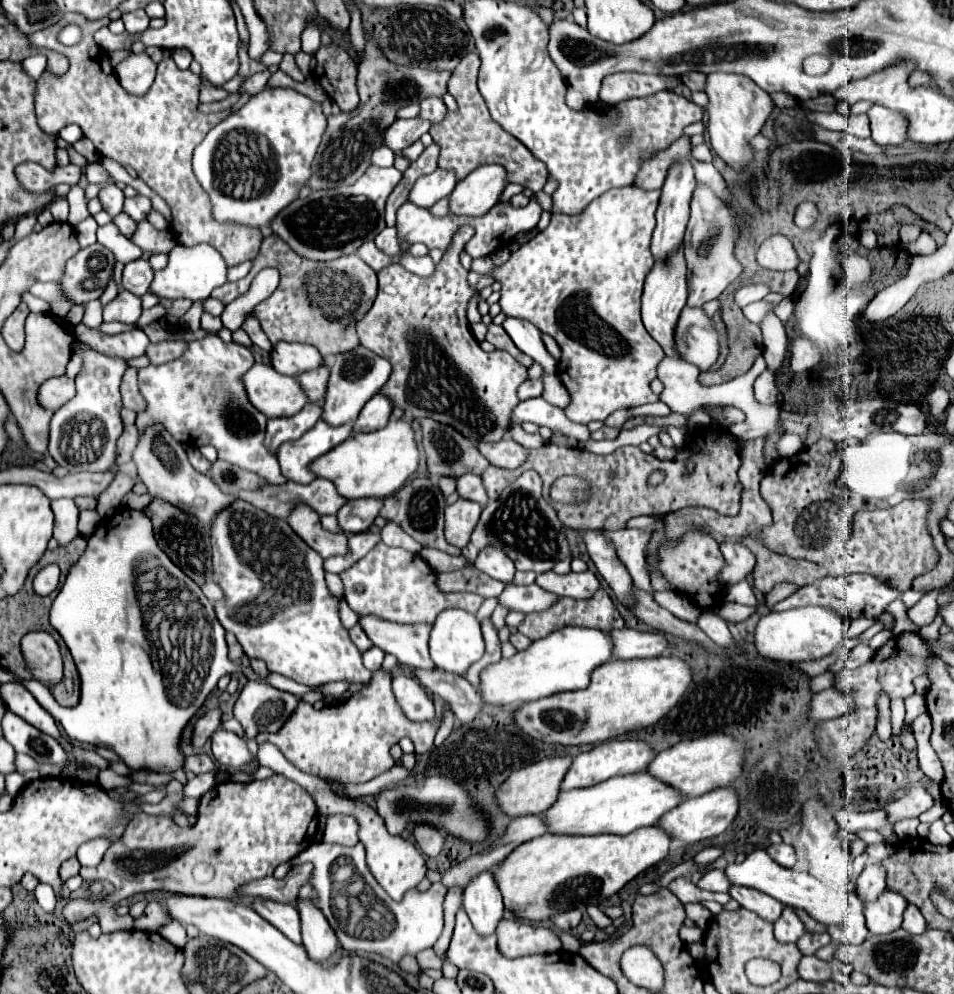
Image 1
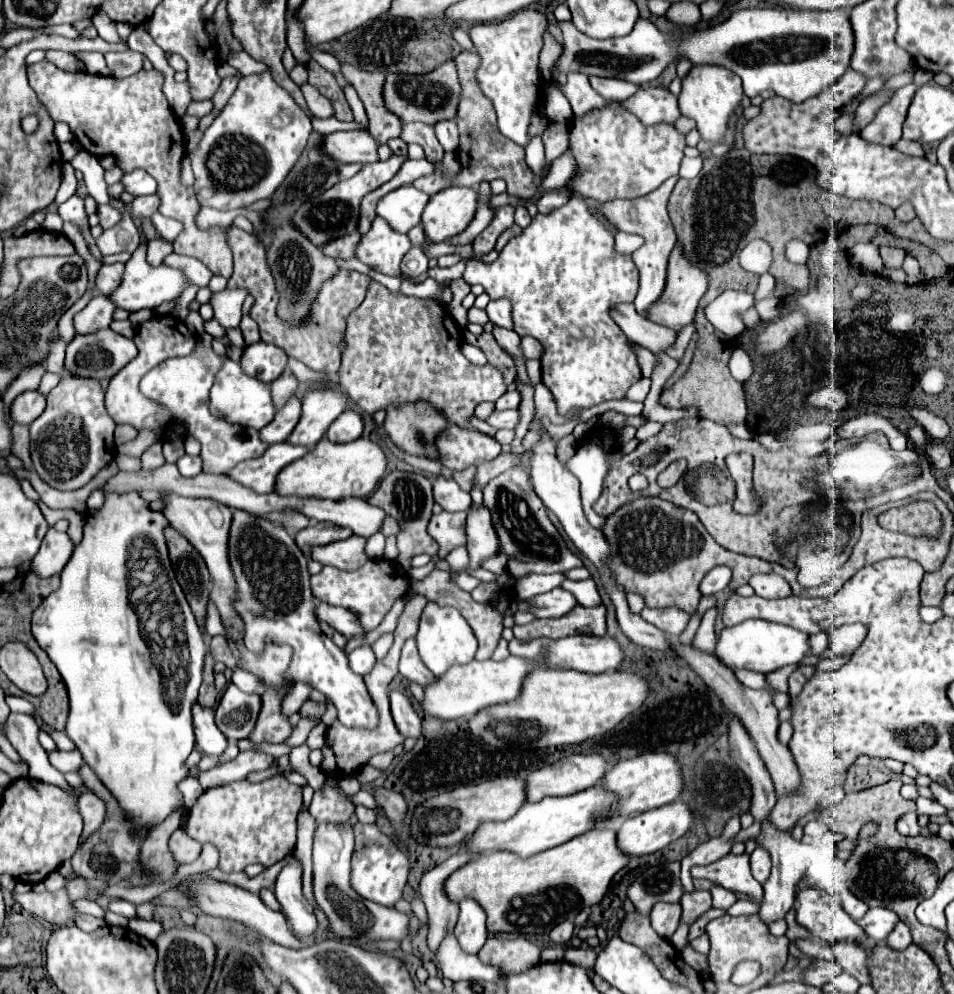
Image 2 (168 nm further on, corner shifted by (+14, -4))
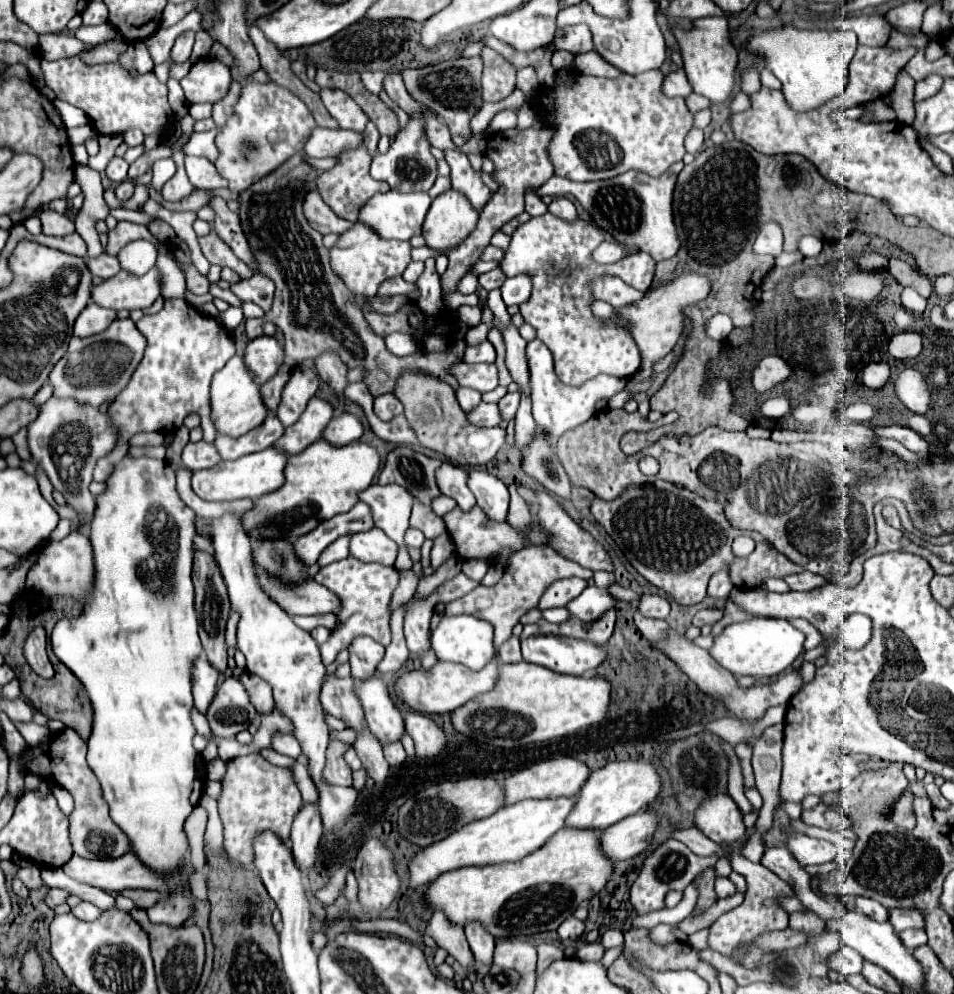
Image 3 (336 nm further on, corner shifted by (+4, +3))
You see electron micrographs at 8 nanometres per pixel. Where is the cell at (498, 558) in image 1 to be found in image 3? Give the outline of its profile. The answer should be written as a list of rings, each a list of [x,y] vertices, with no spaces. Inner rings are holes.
[[[475,469],[475,471],[469,471],[467,485],[477,499],[477,505],[491,519],[505,521],[507,509],[509,509],[509,491],[501,479],[493,477],[481,469]]]

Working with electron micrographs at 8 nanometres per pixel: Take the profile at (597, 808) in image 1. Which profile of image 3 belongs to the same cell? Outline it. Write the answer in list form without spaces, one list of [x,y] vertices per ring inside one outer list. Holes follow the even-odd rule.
[[[573,797],[559,799],[525,799],[515,805],[505,805],[487,819],[471,821],[447,835],[443,841],[435,841],[431,847],[419,849],[409,859],[409,881],[411,887],[421,887],[435,881],[439,875],[459,869],[459,867],[483,867],[501,861],[519,861],[531,851],[539,849],[555,831],[565,827],[565,817],[571,811]]]

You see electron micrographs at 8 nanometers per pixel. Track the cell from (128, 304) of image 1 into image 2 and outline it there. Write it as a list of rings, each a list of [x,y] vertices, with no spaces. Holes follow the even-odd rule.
[[[105,294],[93,296],[91,302],[79,314],[75,314],[77,334],[91,334],[91,332],[109,328],[115,310],[117,310],[117,306],[109,300],[109,296],[105,296]]]

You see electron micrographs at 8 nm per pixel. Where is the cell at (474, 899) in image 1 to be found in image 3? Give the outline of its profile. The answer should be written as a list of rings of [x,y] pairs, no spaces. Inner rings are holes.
[[[469,923],[465,927],[465,937],[467,937],[467,943],[469,943],[473,955],[475,955],[475,961],[491,967],[495,939],[479,923]]]

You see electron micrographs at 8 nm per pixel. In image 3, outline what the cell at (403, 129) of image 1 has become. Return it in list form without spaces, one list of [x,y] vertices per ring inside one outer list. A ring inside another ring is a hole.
[[[317,127],[305,143],[309,157],[337,157],[343,149],[363,147],[363,135],[347,129],[323,129]]]

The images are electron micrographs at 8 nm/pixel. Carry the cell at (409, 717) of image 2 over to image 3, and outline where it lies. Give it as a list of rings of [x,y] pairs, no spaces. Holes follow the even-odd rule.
[[[407,711],[405,729],[413,737],[417,757],[421,759],[435,759],[437,755],[441,755],[447,749],[445,733],[427,715],[421,715],[417,711]]]

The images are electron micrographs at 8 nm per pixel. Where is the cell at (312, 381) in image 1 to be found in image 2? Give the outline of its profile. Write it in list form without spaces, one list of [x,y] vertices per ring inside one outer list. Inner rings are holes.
[[[287,368],[277,380],[271,382],[271,394],[273,394],[273,404],[277,410],[281,410],[289,398],[297,392],[297,386],[299,386],[299,380],[295,378],[295,374]]]

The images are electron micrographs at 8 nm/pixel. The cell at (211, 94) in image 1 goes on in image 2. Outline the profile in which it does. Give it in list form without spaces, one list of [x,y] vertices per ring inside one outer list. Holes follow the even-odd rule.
[[[201,100],[201,102],[191,102],[189,108],[187,108],[187,114],[193,114],[193,116],[205,116],[209,110],[213,108],[213,102],[211,100]]]

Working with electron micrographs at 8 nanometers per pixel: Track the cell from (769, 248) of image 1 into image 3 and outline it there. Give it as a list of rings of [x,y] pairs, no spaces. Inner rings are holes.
[[[767,221],[765,225],[761,225],[753,249],[759,255],[779,255],[783,251],[781,227],[775,221]]]

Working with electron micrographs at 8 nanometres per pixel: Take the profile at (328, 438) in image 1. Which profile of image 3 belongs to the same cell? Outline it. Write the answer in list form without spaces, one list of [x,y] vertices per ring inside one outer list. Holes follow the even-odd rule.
[[[265,449],[259,453],[251,453],[247,457],[239,457],[235,461],[221,461],[213,469],[195,471],[191,479],[193,491],[205,501],[233,501],[233,499],[257,499],[265,493],[279,489],[285,481],[283,469],[287,463],[287,455],[277,449]]]

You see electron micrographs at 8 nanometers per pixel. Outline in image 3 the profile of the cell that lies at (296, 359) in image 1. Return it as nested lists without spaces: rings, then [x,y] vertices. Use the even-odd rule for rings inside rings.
[[[267,335],[257,337],[247,345],[243,361],[251,371],[251,375],[255,377],[255,383],[261,385],[269,381],[275,375],[275,371],[281,367],[283,345],[279,345],[273,337],[267,337]]]

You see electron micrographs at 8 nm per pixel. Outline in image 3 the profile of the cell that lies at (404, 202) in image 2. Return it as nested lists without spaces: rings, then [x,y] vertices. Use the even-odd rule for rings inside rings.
[[[387,191],[377,193],[371,197],[371,201],[365,201],[363,209],[359,211],[359,223],[373,229],[383,239],[399,239],[409,241],[413,235],[421,235],[423,219],[429,211],[431,197],[427,193],[399,193],[399,191]]]

